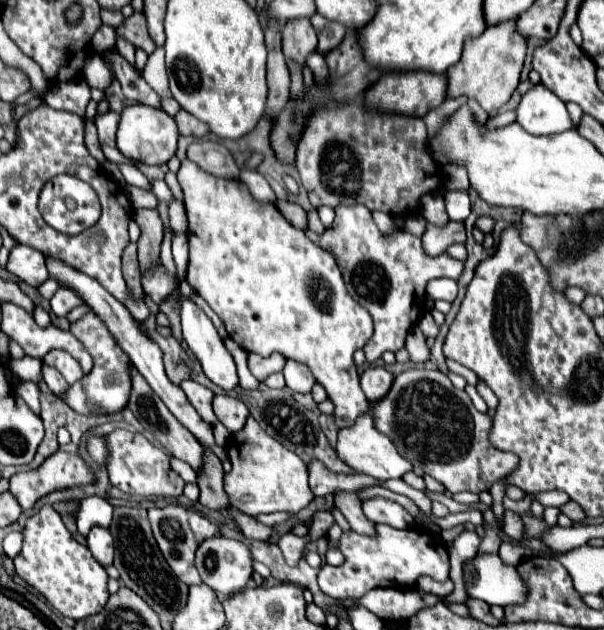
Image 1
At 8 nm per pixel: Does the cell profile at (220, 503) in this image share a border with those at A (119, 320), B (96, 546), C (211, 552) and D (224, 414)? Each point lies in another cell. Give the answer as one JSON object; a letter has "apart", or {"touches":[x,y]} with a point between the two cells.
{"A":{"touches":[213,453]},"B":"apart","C":"apart","D":"apart"}

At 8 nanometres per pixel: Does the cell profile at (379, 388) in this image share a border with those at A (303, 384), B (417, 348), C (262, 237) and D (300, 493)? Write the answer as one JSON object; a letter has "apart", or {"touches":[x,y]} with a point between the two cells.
{"A":"apart","B":"apart","C":{"touches":[363,391]},"D":"apart"}

